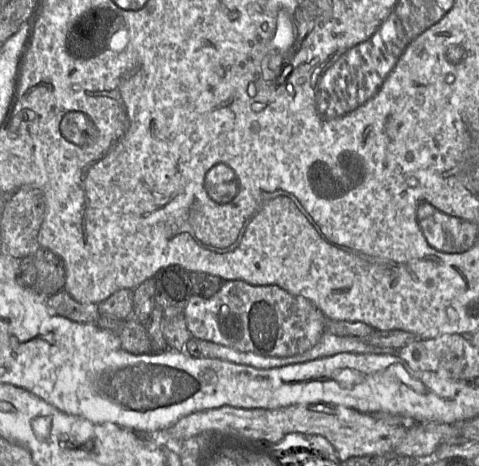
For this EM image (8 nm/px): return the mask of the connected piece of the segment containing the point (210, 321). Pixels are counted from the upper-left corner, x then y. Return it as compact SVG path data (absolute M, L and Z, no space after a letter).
M242 280L223 281L220 290L210 298L193 294L183 315L192 338L265 357L286 358L302 354L314 347L325 332L325 316L309 300L276 285L254 286Z

